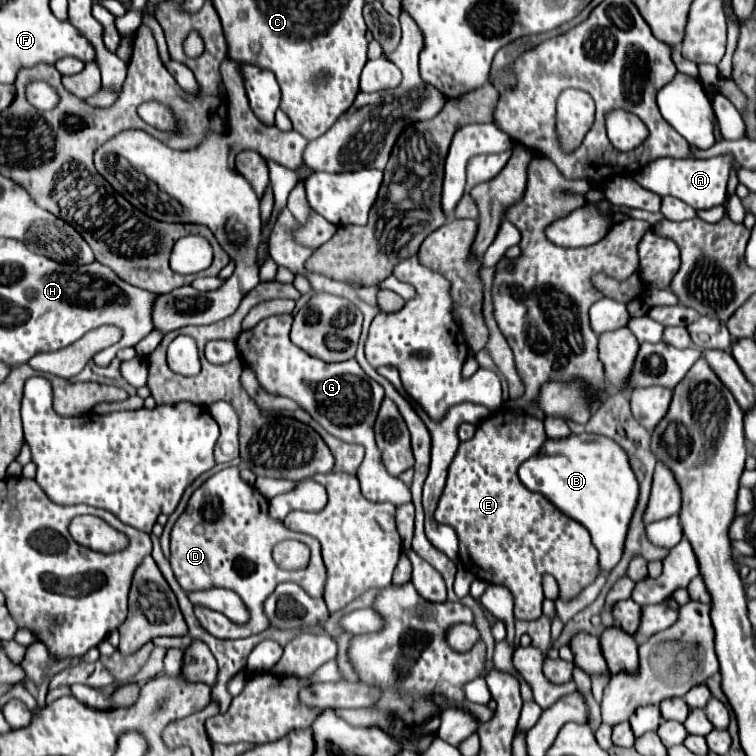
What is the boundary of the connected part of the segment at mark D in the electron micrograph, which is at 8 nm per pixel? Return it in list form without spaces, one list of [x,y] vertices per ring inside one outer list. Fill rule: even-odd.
[[[236,466],[216,472],[192,494],[184,514],[176,520],[170,534],[170,565],[186,592],[228,588],[242,598],[250,614],[246,624],[236,624],[222,612],[194,606],[194,614],[200,624],[218,638],[244,638],[266,630],[268,620],[262,612],[262,602],[274,592],[276,584],[288,580],[296,582],[312,598],[322,598],[326,584],[326,566],[320,556],[320,542],[314,536],[292,532],[280,520],[270,518],[268,500],[240,478]],[[286,538],[296,538],[312,550],[310,564],[304,570],[286,572],[274,564],[272,548]]]

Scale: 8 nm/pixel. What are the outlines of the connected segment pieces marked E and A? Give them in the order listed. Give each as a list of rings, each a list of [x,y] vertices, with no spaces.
[[[508,406],[494,410],[476,428],[474,438],[460,442],[460,448],[448,470],[448,484],[438,502],[434,518],[438,524],[448,524],[456,530],[460,540],[460,560],[464,568],[488,582],[506,586],[514,596],[514,618],[516,620],[536,620],[542,608],[542,574],[552,574],[558,580],[562,600],[572,600],[600,574],[598,550],[590,544],[588,530],[576,520],[564,516],[546,498],[530,492],[518,478],[518,466],[534,456],[544,444],[546,432],[542,420],[534,416],[512,414]]]
[[[722,154],[710,160],[672,160],[672,158],[660,158],[644,166],[640,172],[634,174],[634,180],[642,184],[646,190],[652,190],[660,196],[676,196],[688,206],[696,210],[712,208],[718,204],[724,204],[726,200],[726,186],[728,186],[728,176],[732,168],[732,156]]]

